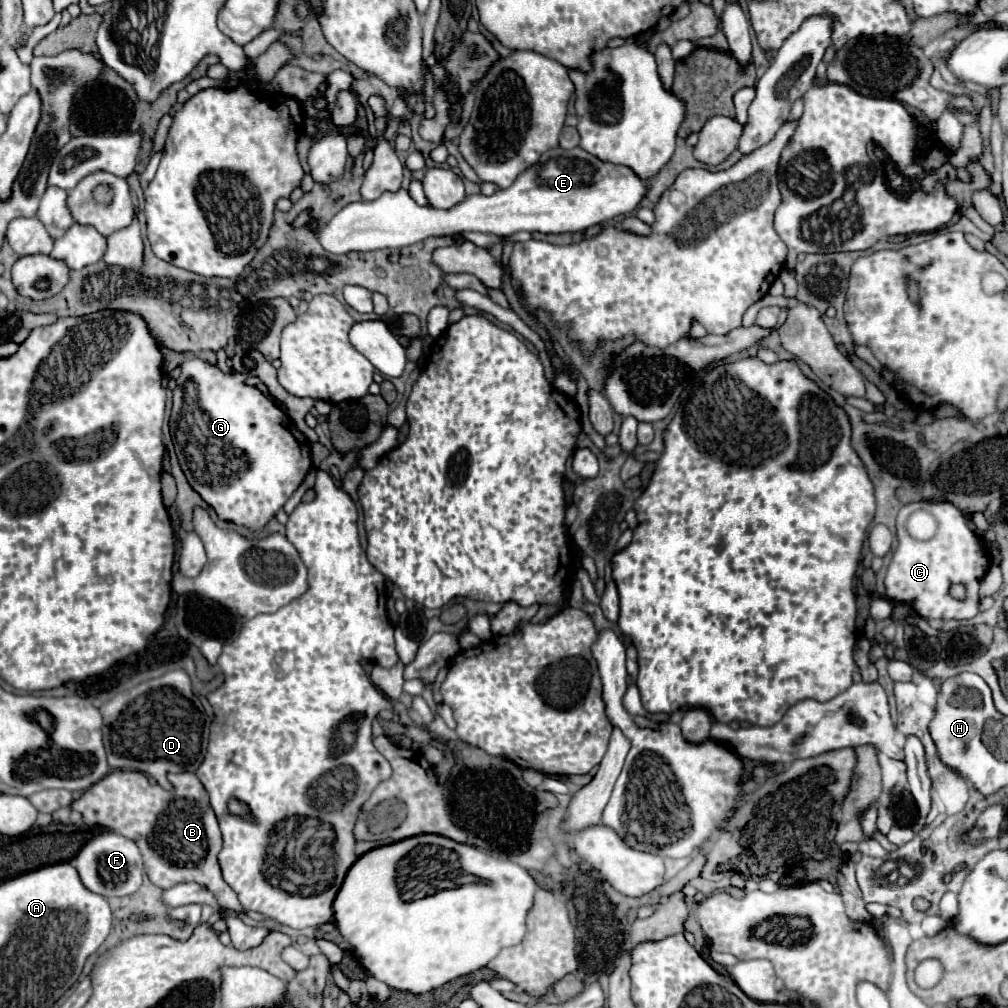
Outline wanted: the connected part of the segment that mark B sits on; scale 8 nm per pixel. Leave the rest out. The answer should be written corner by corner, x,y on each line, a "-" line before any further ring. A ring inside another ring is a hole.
114,770
70,806
82,814
84,824
102,826
134,840
142,852
146,874
158,888
168,890
176,884
198,882
216,896
222,908
246,912
240,906
236,892
222,880
216,858
222,848
222,836
214,810
208,804
208,792
196,774
174,774
174,788
162,790
158,784
150,784
142,772

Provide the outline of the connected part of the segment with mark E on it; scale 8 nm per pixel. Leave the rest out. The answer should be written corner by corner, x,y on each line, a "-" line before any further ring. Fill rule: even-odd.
580,146
572,150
554,148
542,154
538,164
522,172
510,188
498,190
492,196
466,196
450,210
418,206
406,190
398,190
396,194
386,192
372,202
352,202
320,230
320,242
332,254
346,254
354,250
402,248
428,236
454,236
460,232
488,232
496,236
512,236
522,230
544,234
582,232
618,214
632,212
644,192
646,182
626,166
600,162

